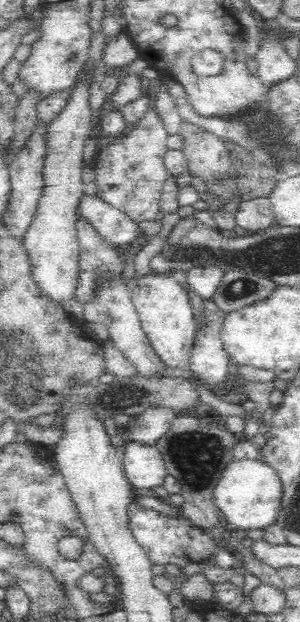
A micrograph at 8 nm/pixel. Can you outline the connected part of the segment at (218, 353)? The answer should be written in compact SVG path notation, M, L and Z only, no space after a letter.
M213 299L205 301L205 318L209 326L205 334L197 332L196 345L187 368L203 386L209 386L213 394L221 396L221 399L231 400L228 395L223 395L229 393L225 384L228 380L227 374L232 369L232 361L227 360L227 352L220 339L221 322L226 314Z

